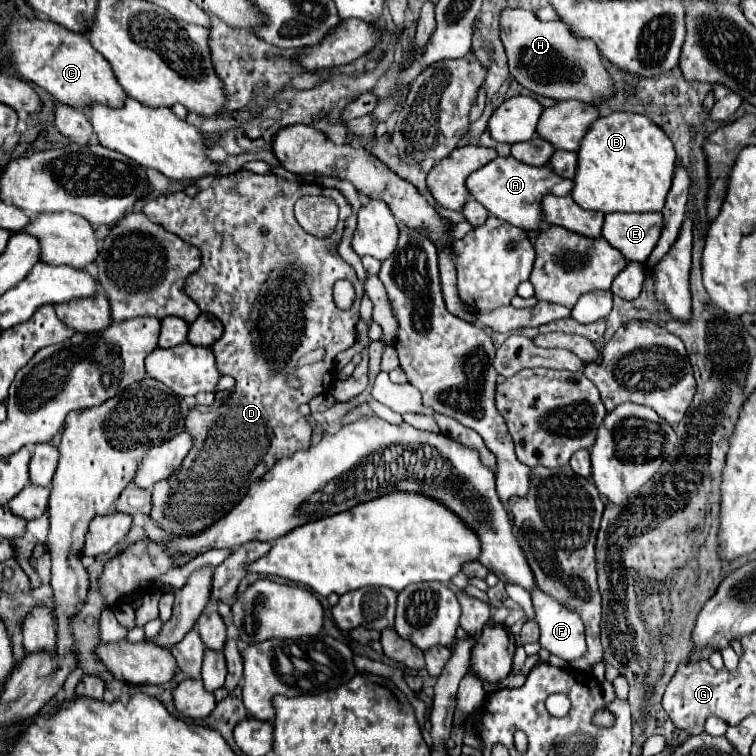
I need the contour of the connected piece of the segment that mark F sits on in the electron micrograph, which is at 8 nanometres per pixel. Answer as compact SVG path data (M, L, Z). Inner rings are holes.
M540 589L532 591L536 623L540 625L540 645L564 661L574 661L586 655L584 625L578 613L568 611Z

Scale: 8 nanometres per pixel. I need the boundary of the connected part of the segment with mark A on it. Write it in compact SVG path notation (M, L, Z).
M496 157L478 171L474 171L466 179L468 191L478 199L490 213L500 217L506 223L512 223L514 227L526 229L526 231L538 231L540 223L544 223L544 211L542 211L542 197L552 195L570 195L572 191L572 179L562 179L560 175L554 175L550 171L550 165L534 167L516 161L514 157Z

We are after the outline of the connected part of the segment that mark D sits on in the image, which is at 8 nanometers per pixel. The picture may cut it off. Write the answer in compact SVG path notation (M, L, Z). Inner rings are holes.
M242 169L238 173L214 179L208 189L198 191L194 197L188 197L184 191L168 193L146 203L142 211L148 215L152 223L162 225L166 231L178 235L186 243L200 249L202 265L186 281L186 293L198 303L202 311L216 315L224 323L224 335L212 345L212 351L216 355L220 373L232 375L236 379L236 391L226 401L226 407L218 407L212 413L200 413L198 409L192 409L188 413L186 431L190 431L194 447L182 461L180 471L176 471L168 481L164 481L162 493L154 493L152 489L150 517L158 521L168 533L196 533L208 527L214 519L222 517L230 507L234 507L246 493L248 485L258 481L276 461L292 457L296 451L306 449L310 443L312 427L304 419L304 415L298 413L298 407L302 403L308 403L314 395L326 393L330 389L330 385L334 383L336 353L356 343L356 323L360 319L358 309L364 295L364 287L358 281L354 267L348 265L336 253L336 247L346 227L346 219L352 215L352 207L338 189L286 181L282 177L276 179L276 175L256 175L252 171ZM302 195L328 195L336 199L336 205L340 207L340 219L338 227L330 237L314 239L306 231L302 231L292 211L296 199ZM338 279L348 279L356 289L354 305L348 311L338 309L332 299L332 287ZM320 347L326 349L326 357L322 361L312 365L298 363L300 357ZM288 375L296 375L302 381L302 387L288 387Z

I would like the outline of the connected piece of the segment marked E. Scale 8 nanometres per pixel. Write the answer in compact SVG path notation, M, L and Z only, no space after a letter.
M608 213L602 237L622 251L628 261L646 263L664 227L660 213Z

